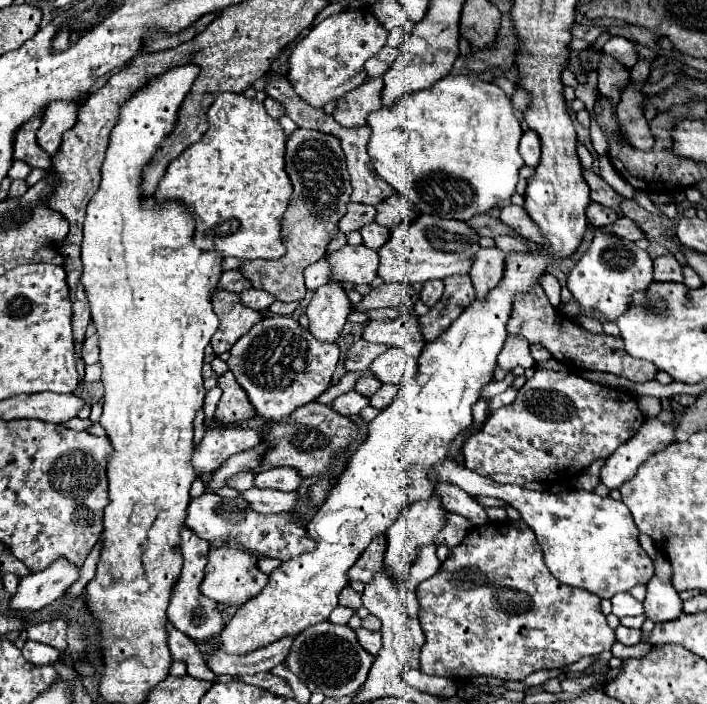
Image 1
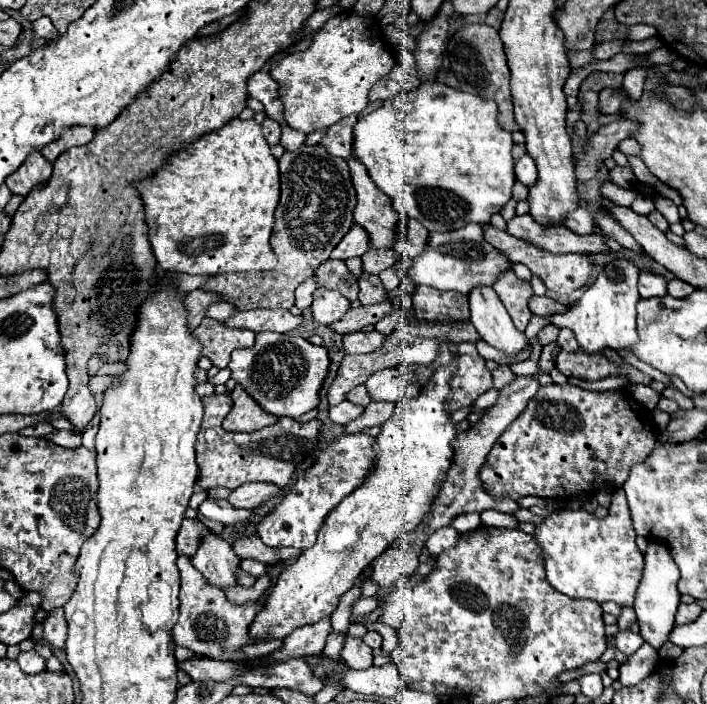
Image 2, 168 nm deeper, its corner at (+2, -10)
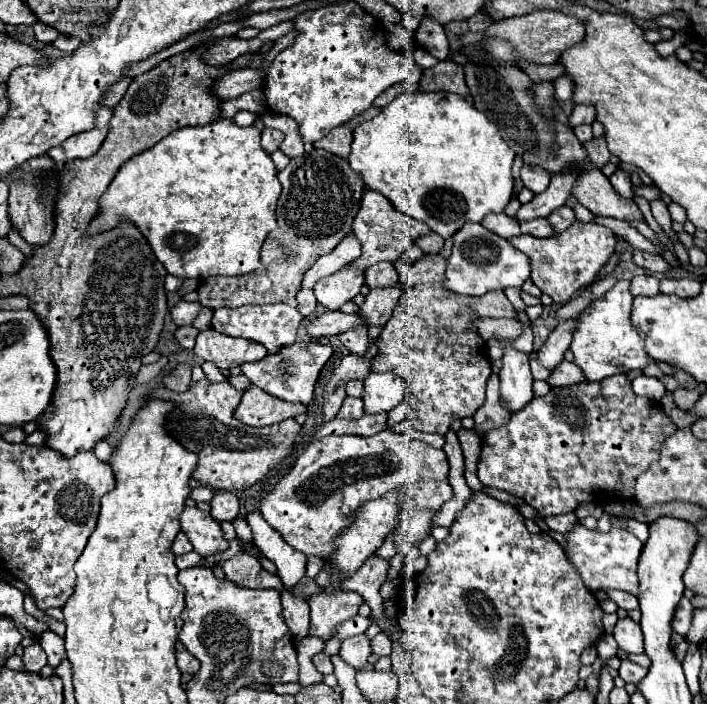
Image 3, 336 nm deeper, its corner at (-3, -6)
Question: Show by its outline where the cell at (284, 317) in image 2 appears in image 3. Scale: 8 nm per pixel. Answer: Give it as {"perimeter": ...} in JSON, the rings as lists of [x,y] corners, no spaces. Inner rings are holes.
{"perimeter":[[[272,303],[272,305],[244,305],[236,309],[216,309],[212,317],[212,327],[218,333],[230,335],[230,337],[242,337],[256,341],[266,347],[268,355],[278,353],[282,347],[288,347],[294,343],[296,331],[302,325],[302,315],[298,309],[286,305],[286,303]]]}

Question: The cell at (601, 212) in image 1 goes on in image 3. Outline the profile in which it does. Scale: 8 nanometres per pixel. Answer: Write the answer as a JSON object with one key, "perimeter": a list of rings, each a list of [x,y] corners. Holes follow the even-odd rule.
{"perimeter":[[[564,205],[558,211],[554,211],[548,217],[548,221],[550,221],[550,227],[554,227],[554,233],[562,233],[564,229],[568,229],[576,221],[576,217],[574,217],[574,211]]]}

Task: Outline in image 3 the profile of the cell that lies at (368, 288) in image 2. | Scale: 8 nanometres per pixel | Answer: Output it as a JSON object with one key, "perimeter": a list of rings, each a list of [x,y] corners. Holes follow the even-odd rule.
{"perimeter":[[[386,287],[386,289],[370,291],[364,305],[360,307],[358,315],[362,315],[362,319],[366,319],[366,323],[364,323],[366,327],[386,325],[386,321],[390,319],[400,297],[402,297],[400,287]]]}

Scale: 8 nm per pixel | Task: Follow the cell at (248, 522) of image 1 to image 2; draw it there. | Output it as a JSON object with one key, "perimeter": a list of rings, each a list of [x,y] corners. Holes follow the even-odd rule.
{"perimeter":[[[197,517],[195,519],[183,519],[183,525],[177,535],[177,553],[193,557],[193,551],[197,551],[201,539],[209,535],[211,529],[203,525]]]}

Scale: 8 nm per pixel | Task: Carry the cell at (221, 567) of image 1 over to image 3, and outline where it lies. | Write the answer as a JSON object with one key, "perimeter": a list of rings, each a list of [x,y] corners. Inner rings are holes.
{"perimeter":[[[186,507],[178,519],[180,531],[186,533],[198,555],[220,555],[228,549],[220,525],[198,507]]]}

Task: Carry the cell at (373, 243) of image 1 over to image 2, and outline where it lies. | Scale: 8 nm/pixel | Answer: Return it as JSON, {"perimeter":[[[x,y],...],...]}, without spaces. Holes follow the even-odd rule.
{"perimeter":[[[371,249],[367,251],[363,257],[363,271],[365,273],[373,273],[373,275],[379,275],[383,269],[387,267],[393,267],[395,261],[397,261],[397,251],[395,249]]]}

